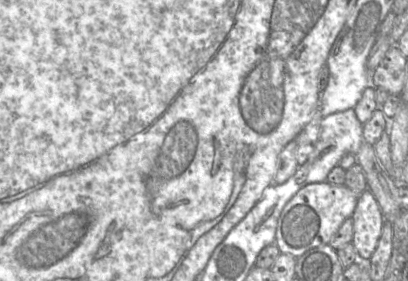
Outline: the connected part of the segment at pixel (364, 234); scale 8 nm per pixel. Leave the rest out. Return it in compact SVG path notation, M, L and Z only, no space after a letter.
M366 189L358 196L352 214L353 240L359 260L368 262L374 253L385 222L381 208L373 193Z

